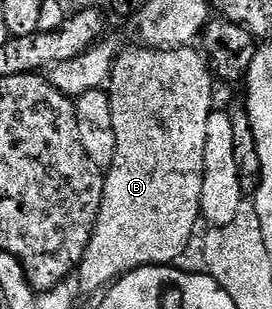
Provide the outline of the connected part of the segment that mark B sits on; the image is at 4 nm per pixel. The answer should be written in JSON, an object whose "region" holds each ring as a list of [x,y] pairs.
{"region":[[[135,45],[114,60],[108,90],[112,126],[116,128],[116,157],[105,172],[106,188],[98,220],[76,272],[76,282],[83,292],[101,292],[137,267],[177,264],[200,224],[204,145],[208,141],[208,117],[216,110],[216,76],[210,69],[209,59],[196,48],[194,45],[169,49]]]}

